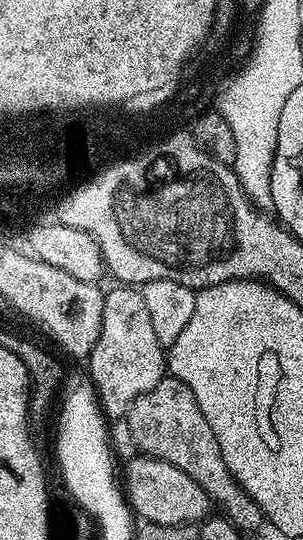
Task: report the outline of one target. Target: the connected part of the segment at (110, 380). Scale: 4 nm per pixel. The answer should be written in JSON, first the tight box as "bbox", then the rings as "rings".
{"bbox":[89,286,167,421],"rings":[[[115,286],[111,293],[108,291],[104,295],[101,334],[93,346],[89,363],[89,373],[102,413],[112,421],[122,421],[131,409],[131,403],[163,380],[167,368],[165,346],[153,331],[149,309],[138,287]]]}

